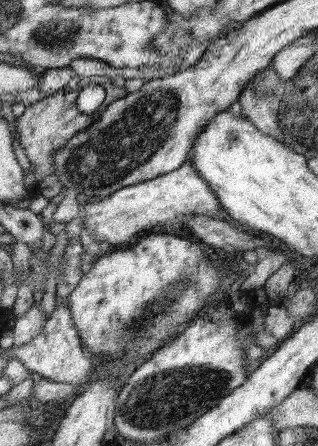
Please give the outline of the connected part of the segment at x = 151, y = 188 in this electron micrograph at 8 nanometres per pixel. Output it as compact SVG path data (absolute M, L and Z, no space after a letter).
M189 161L185 162L176 172L138 185L131 185L109 195L109 197L102 197L99 201L89 201L82 206L82 210L83 227L89 231L95 241L101 241L104 246L110 246L111 249L129 245L139 233L152 231L154 227L161 229L161 227L171 227L171 225L183 225L184 221L192 216L221 217L223 219L226 214L225 211L222 211L221 203L217 201L217 194L213 194L209 183L197 174L197 170Z

